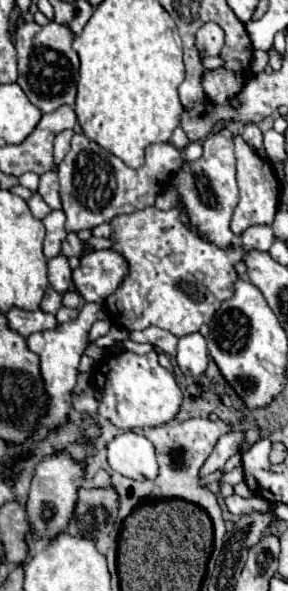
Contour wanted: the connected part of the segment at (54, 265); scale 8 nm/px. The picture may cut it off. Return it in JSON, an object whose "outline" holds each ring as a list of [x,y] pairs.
{"outline":[[[59,254],[49,260],[49,282],[57,292],[65,292],[71,286],[71,268],[67,256]]]}

